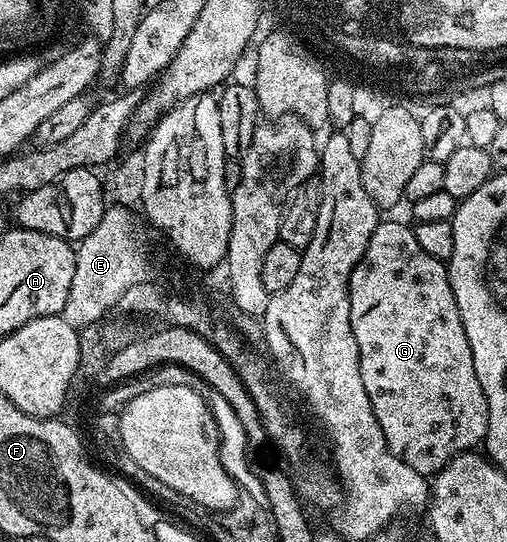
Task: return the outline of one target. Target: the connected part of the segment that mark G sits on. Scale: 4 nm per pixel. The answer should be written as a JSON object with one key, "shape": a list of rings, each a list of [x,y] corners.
{"shape":[[[377,222],[374,233],[368,242],[362,261],[352,271],[348,286],[350,301],[350,325],[354,329],[354,341],[358,341],[358,357],[362,385],[366,385],[366,397],[370,397],[370,405],[374,409],[374,417],[378,417],[378,425],[382,425],[382,433],[388,442],[388,448],[410,469],[425,477],[435,476],[455,455],[464,451],[479,448],[488,432],[488,406],[482,393],[482,385],[474,373],[474,357],[470,353],[470,341],[466,341],[466,329],[462,329],[462,317],[458,313],[458,301],[454,301],[454,289],[450,285],[450,277],[445,260],[430,257],[418,245],[418,237],[414,237],[412,227],[404,223]]]}

